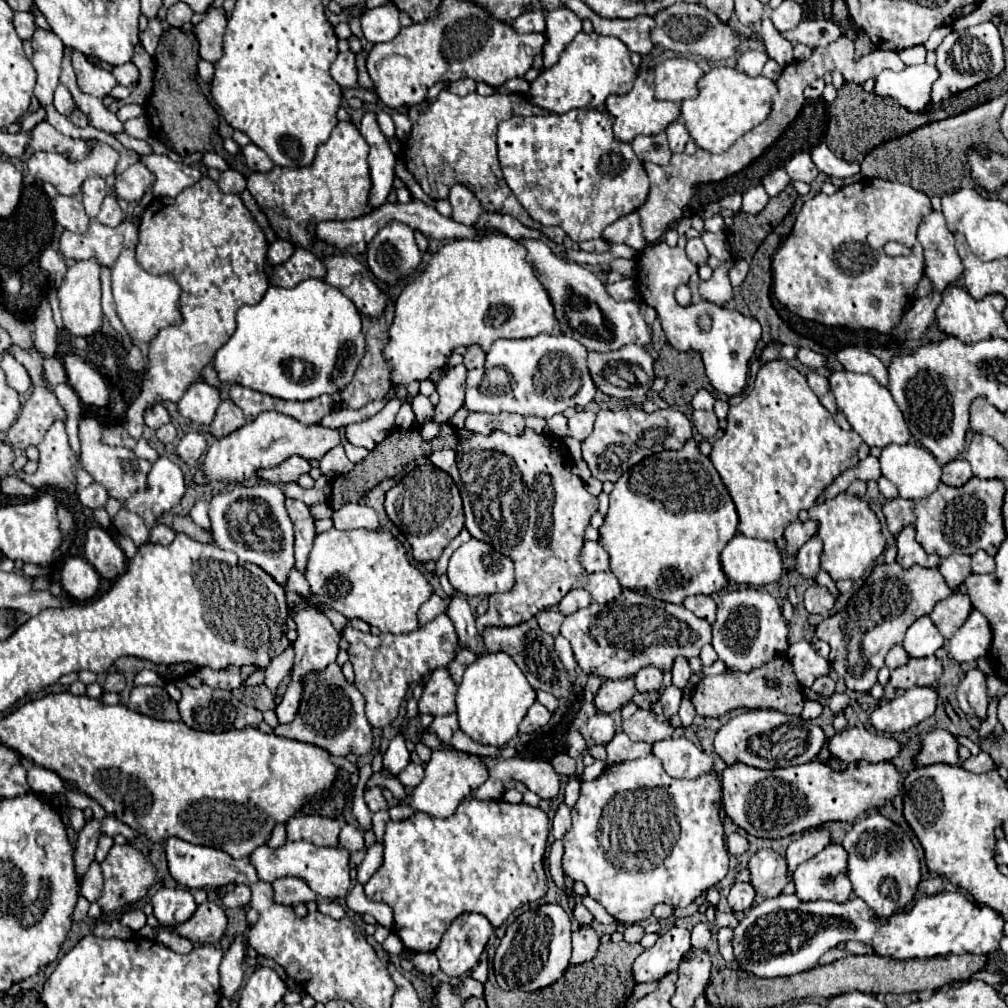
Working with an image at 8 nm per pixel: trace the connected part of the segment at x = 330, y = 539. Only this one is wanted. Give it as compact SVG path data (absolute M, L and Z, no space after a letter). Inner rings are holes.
M332 528L316 534L304 578L312 590L312 596L306 598L308 606L316 610L332 606L348 620L360 618L390 634L418 630L418 608L432 594L430 582L408 560L406 548L384 530L368 532Z

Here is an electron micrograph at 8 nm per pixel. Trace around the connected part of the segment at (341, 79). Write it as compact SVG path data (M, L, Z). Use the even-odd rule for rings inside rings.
M340 52L338 58L330 66L332 78L342 86L342 88L354 88L358 82L358 72L354 64L354 52Z

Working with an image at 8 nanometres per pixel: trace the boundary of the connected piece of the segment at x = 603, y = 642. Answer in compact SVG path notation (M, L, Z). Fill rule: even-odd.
M622 592L610 602L610 642L606 638L602 608L592 604L566 616L560 634L572 644L574 658L584 674L596 674L606 680L630 678L646 666L670 672L678 656L696 658L704 644L710 644L712 626L684 606L650 600L640 592Z

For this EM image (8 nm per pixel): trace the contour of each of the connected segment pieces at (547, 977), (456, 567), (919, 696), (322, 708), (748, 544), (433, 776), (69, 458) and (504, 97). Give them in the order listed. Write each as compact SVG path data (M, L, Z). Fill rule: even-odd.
M544 904L538 910L518 916L508 926L494 956L494 974L500 988L534 992L554 984L570 966L570 936L570 918L560 904Z
M476 538L462 544L454 550L448 564L448 580L456 588L456 592L466 596L490 596L494 592L508 592L514 586L514 566L506 556L496 552L490 544L484 544Z
M910 688L894 700L878 706L870 714L870 724L886 734L908 732L936 710L936 692L932 688Z
M336 662L322 672L314 672L314 676L306 676L304 696L296 720L274 728L274 732L290 740L314 744L334 756L364 756L372 748L372 728L364 714L364 696L346 682L342 668Z
M734 536L722 552L722 568L730 582L768 586L782 576L782 554L774 542Z
M434 750L432 760L426 764L424 780L412 790L408 806L416 812L424 812L432 818L448 818L456 812L458 804L488 780L486 766L480 756L458 750Z
M56 420L50 426L38 446L38 452L40 460L36 474L24 476L24 482L36 488L48 486L70 494L76 492L76 470L80 466L80 456L68 446L68 434L62 420Z
M442 90L434 102L430 104L422 102L408 108L412 132L404 144L406 168L430 198L446 198L454 184L462 184L474 192L474 196L480 200L486 212L510 214L528 228L540 230L554 244L562 244L566 236L562 228L558 226L546 228L536 224L530 216L526 216L526 210L520 206L520 202L514 198L512 190L504 182L496 156L496 126L502 120L508 120L510 116L538 116L538 114L544 114L544 110L530 104L520 94L496 92L492 96L480 96L474 92L458 96L448 90Z

